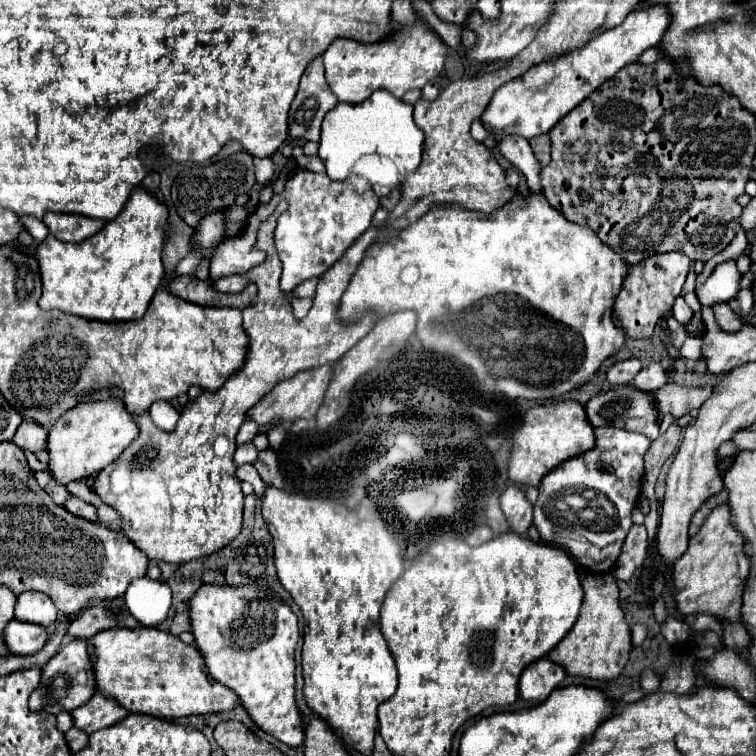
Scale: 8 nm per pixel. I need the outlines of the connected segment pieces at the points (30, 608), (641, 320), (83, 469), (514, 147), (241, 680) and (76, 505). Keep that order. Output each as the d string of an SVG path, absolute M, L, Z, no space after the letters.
M26 591L26 593L18 595L14 619L48 627L58 619L58 609L50 601L50 597L46 597L44 593Z
M674 251L660 253L648 257L638 265L632 265L630 275L626 277L622 291L614 303L616 325L622 327L628 337L636 337L636 339L650 337L656 323L672 309L674 299L680 295L688 269L690 269L690 259L684 253L674 253Z
M110 397L106 401L78 403L74 409L64 413L48 435L50 471L58 483L86 479L102 471L106 465L116 461L120 453L138 437L138 425L134 413L130 413L122 399Z
M498 137L496 147L510 163L514 163L524 173L528 187L536 193L542 193L540 165L530 149L530 143L524 137Z
M202 585L190 599L190 621L198 649L206 657L208 673L214 681L230 687L242 701L242 707L266 733L290 747L302 747L302 713L296 705L296 677L294 677L294 649L298 643L298 619L272 589L258 587L230 587L230 585Z
M72 493L68 495L64 507L66 507L70 513L78 515L78 517L84 517L84 519L90 519L90 521L98 521L98 519L96 519L96 507L90 505L90 503L86 503L86 501L82 501L80 497L76 497L76 495L72 495Z

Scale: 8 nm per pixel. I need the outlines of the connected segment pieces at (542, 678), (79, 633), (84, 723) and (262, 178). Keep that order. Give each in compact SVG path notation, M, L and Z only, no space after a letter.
M548 657L538 659L534 665L528 665L520 677L520 697L528 701L542 703L546 697L564 681L566 669L554 665Z
M88 607L70 623L68 633L72 637L90 639L96 633L102 633L112 627L134 629L134 627L140 627L140 623L128 611L122 611L118 615L118 613L106 613L106 609L100 609L100 607Z
M96 693L86 705L74 709L70 715L74 717L74 727L86 733L96 733L122 721L128 715L128 711L122 709L122 705L114 703L114 699Z
M262 157L262 159L254 159L254 167L256 167L256 181L258 185L266 185L268 181L272 181L274 177L274 163L270 157Z

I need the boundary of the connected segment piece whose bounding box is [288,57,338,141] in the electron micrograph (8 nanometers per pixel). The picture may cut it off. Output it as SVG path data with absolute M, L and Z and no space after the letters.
M322 57L312 61L300 81L300 89L290 107L288 141L304 137L308 141L320 141L320 125L324 115L338 103L330 87L326 85Z

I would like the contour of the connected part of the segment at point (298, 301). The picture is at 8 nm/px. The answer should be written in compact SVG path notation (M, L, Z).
M292 297L292 309L294 309L294 315L298 317L298 319L302 319L306 313L308 313L308 309L312 307L312 299L302 299L302 297Z

